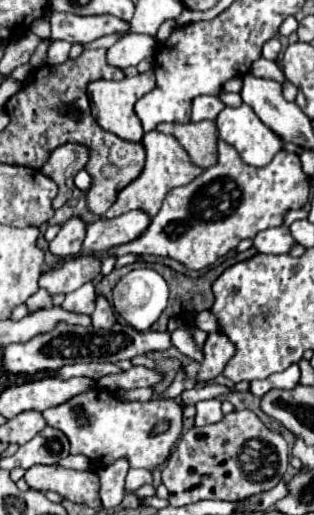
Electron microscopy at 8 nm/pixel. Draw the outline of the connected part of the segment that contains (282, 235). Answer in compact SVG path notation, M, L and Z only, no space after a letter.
M275 227L275 229L265 229L263 233L257 233L257 237L253 239L253 247L259 253L267 253L267 255L281 255L281 253L289 253L289 249L295 245L295 239L291 237L287 227Z

